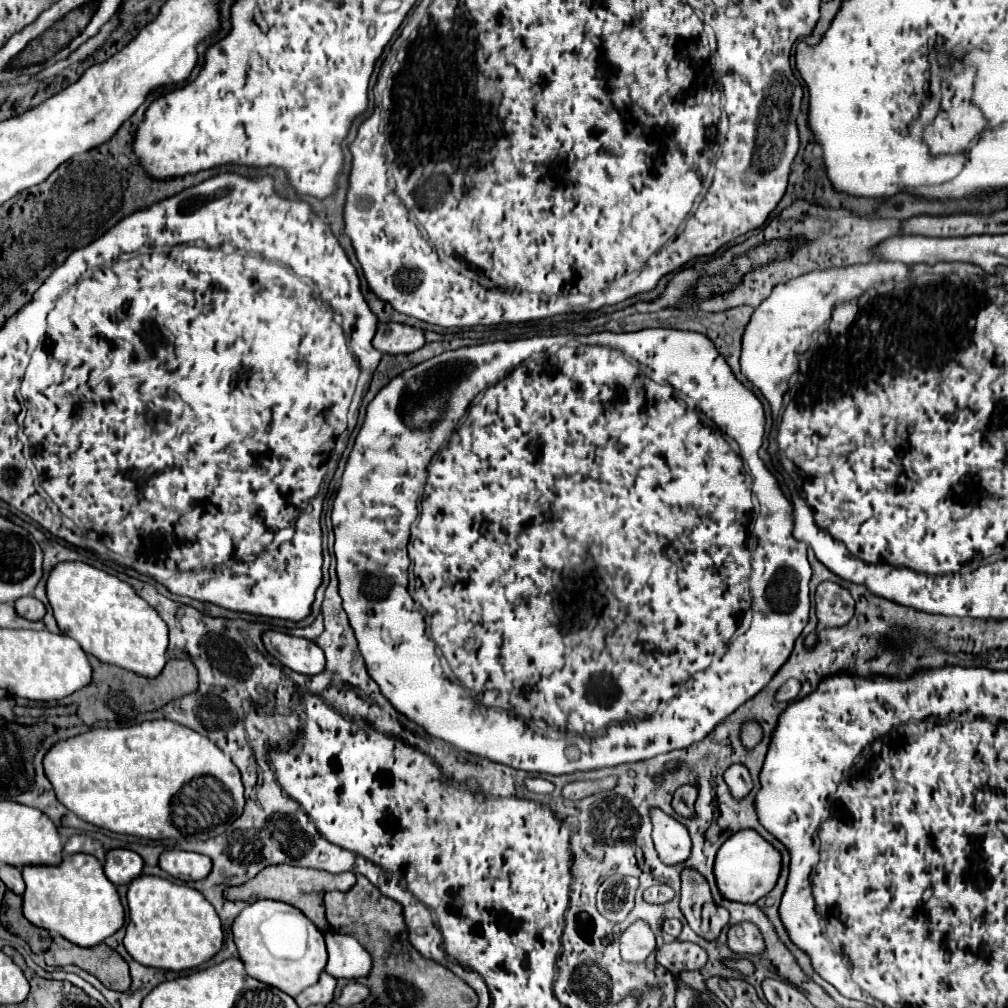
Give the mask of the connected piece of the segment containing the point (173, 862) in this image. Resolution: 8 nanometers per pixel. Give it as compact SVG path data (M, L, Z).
M166 850L160 856L160 868L166 870L176 880L194 882L194 880L202 880L208 876L208 872L212 870L212 860L196 852Z

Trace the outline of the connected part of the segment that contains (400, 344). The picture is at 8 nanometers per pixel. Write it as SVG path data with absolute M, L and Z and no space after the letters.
M398 322L380 324L372 340L372 346L384 354L410 354L414 350L420 350L424 344L426 340L420 328Z

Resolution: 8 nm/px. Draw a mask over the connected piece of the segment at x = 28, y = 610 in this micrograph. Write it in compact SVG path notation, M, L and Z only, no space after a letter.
M26 596L26 598L20 598L16 600L16 612L22 616L22 618L28 618L28 620L42 620L44 614L46 614L46 608L40 600L36 600L34 596Z

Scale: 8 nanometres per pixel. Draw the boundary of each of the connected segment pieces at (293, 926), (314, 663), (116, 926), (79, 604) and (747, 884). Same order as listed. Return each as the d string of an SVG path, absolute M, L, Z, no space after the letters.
M256 900L248 908L244 908L242 914L234 920L232 932L234 932L234 942L238 946L238 952L240 952L240 960L246 966L246 972L252 978L256 978L268 986L280 988L282 992L286 992L292 998L296 998L304 988L316 984L316 980L320 978L320 974L324 972L324 966L328 962L324 932L320 928L316 928L298 908L294 908L286 902Z
M268 630L262 636L266 650L278 658L284 666L300 674L320 674L324 670L326 658L322 648L306 638L288 636L282 632Z
M90 854L64 856L62 864L58 866L24 866L22 876L26 882L26 892L22 896L24 916L38 928L58 932L60 936L78 946L96 946L124 926L124 908L116 892L116 886L104 876L102 864Z
M62 562L50 572L46 594L60 630L78 640L86 654L146 678L156 678L162 672L168 626L130 584L84 562Z
M740 830L732 838L728 838L718 850L714 874L724 898L732 902L752 904L764 898L776 886L780 868L782 868L782 856L770 842L766 842L758 832Z

